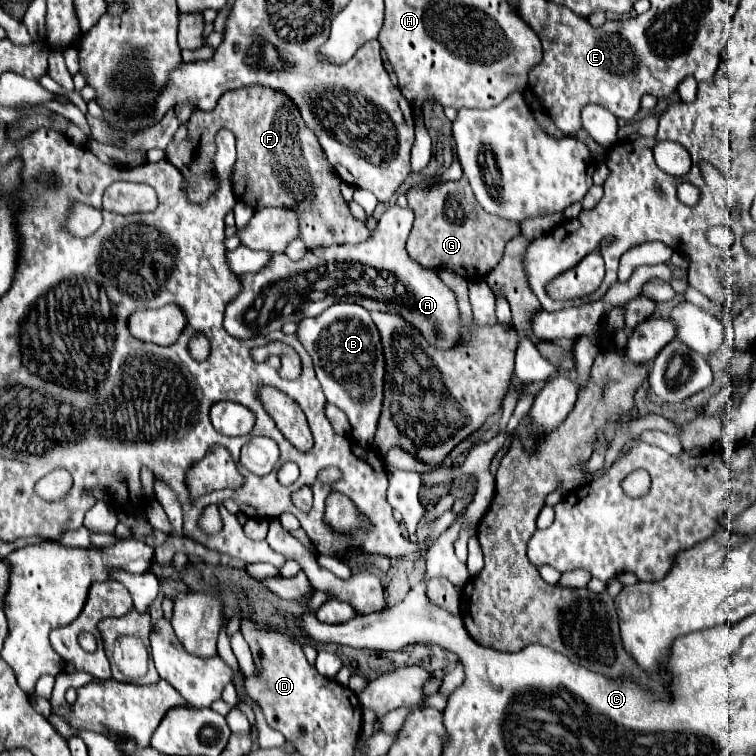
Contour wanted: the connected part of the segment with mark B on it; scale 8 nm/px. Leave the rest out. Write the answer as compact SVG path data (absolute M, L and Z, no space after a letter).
M334 304L316 318L304 318L296 336L314 360L316 378L322 384L326 400L338 406L352 424L352 438L360 444L372 444L374 426L382 406L382 344L370 312L358 304Z

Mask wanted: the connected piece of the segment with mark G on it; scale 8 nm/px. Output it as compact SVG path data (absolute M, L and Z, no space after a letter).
M466 178L442 182L434 190L414 186L408 192L408 204L416 214L412 234L408 236L408 254L424 268L452 268L464 278L484 278L502 258L506 242L518 236L520 228L514 222L490 216L478 206Z

